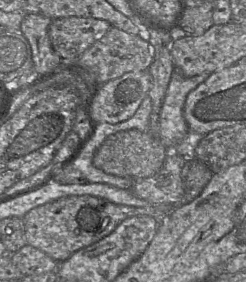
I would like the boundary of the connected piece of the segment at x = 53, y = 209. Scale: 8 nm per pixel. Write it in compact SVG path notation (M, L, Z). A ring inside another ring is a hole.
M91 195L62 197L28 211L23 217L26 243L57 262L65 261L77 250L87 247L110 234L123 220L140 215L150 216L157 207L140 208L115 204Z

